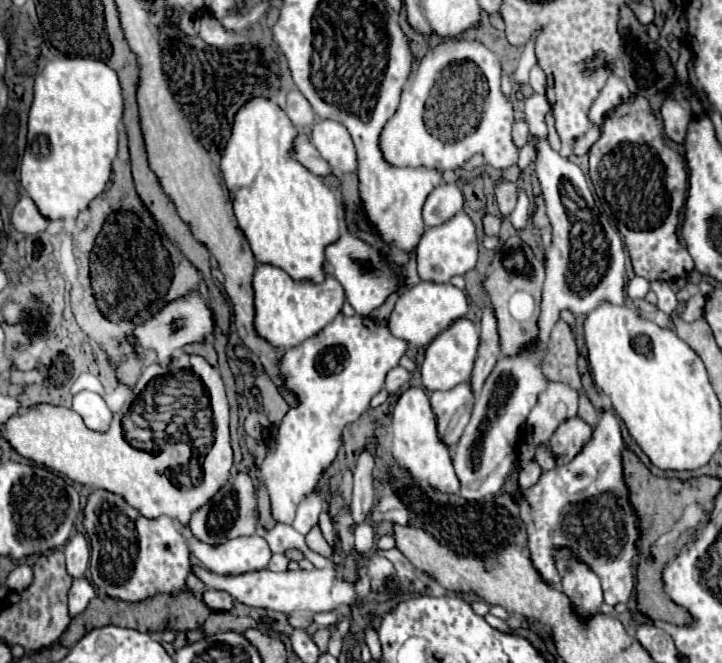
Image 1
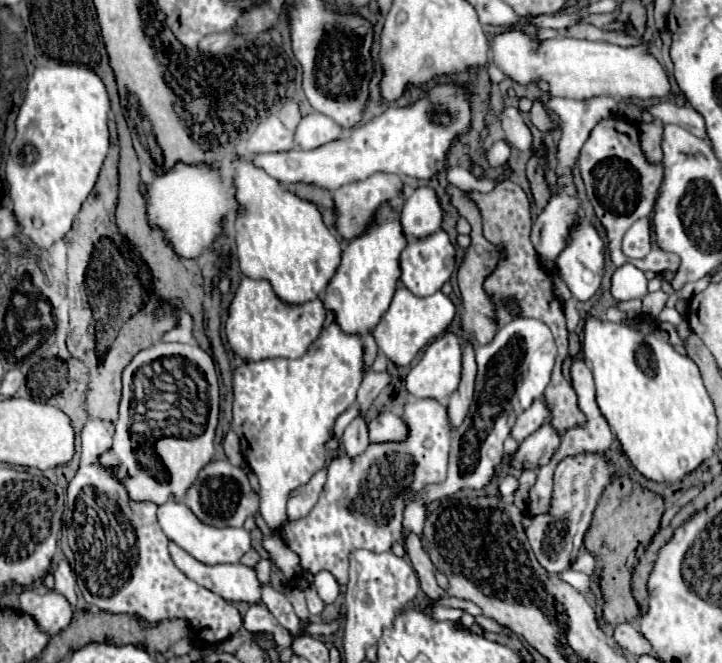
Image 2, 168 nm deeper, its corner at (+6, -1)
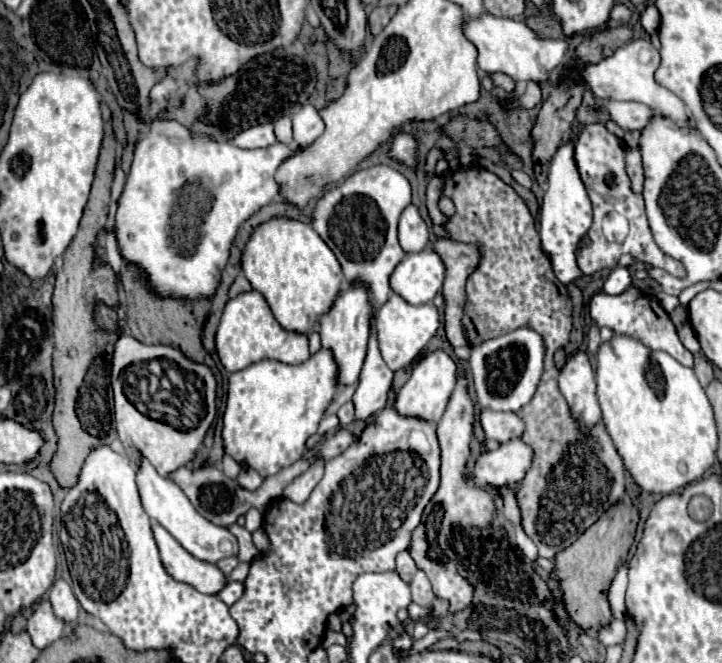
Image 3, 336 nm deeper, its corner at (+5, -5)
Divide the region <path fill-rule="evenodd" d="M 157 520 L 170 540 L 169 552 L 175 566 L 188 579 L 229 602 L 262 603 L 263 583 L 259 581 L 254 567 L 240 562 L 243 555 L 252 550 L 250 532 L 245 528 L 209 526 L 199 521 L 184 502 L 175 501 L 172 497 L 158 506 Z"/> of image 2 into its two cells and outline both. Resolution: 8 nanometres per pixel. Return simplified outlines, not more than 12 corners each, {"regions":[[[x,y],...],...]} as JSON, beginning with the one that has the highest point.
{"regions":[[[172,497],[157,520],[170,542],[205,565],[240,563],[245,528],[209,526]],[[173,542],[175,566],[229,602],[262,603],[254,567],[205,565]]]}

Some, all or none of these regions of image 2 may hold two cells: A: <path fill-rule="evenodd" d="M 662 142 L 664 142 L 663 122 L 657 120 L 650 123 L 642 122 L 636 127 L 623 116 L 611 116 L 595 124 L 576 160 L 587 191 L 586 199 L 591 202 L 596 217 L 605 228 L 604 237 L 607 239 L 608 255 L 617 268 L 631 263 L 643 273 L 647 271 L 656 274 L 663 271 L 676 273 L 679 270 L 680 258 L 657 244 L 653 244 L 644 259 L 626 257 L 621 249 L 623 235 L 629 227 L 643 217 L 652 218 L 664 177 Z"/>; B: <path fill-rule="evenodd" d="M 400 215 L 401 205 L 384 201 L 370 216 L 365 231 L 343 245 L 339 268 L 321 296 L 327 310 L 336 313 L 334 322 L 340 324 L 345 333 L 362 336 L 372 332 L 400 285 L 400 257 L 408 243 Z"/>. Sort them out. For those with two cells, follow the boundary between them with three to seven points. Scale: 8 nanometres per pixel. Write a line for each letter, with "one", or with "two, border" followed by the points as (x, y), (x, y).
A: two, border (637, 127), (640, 144), (644, 153), (651, 161), (661, 162)
B: one

